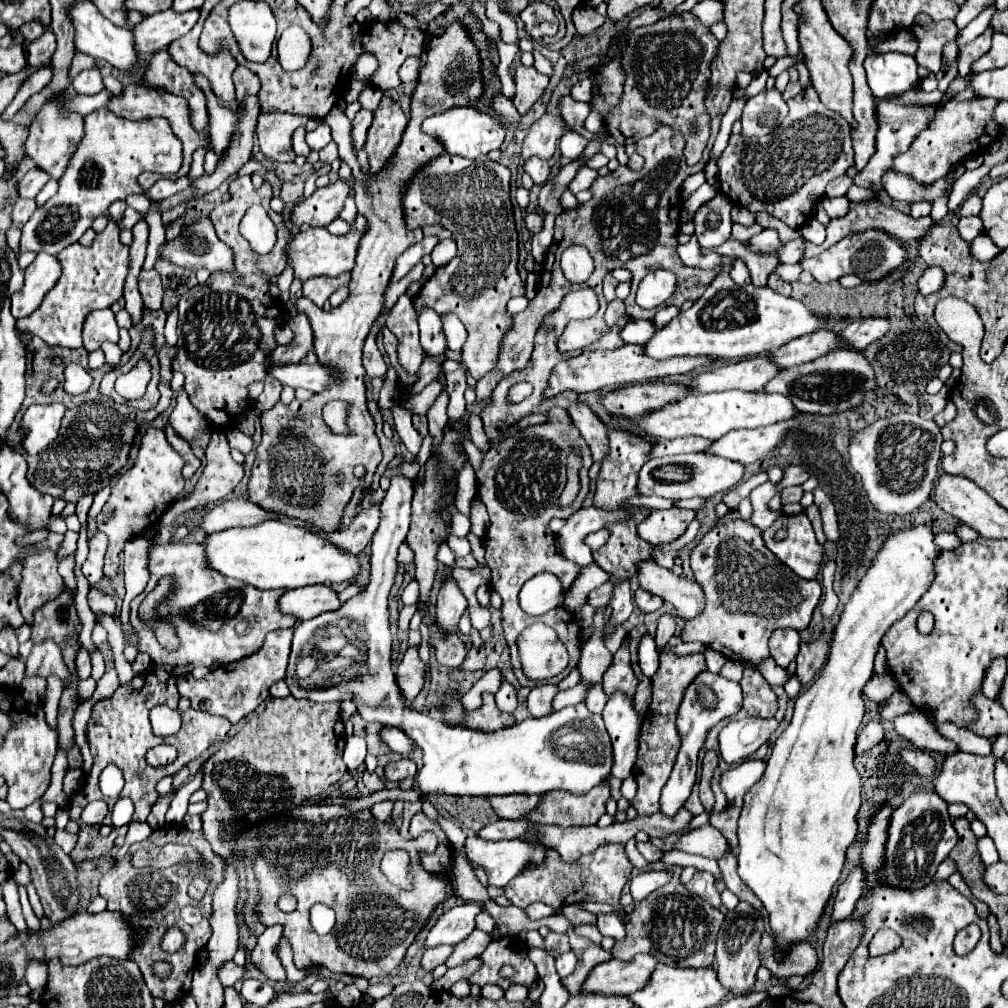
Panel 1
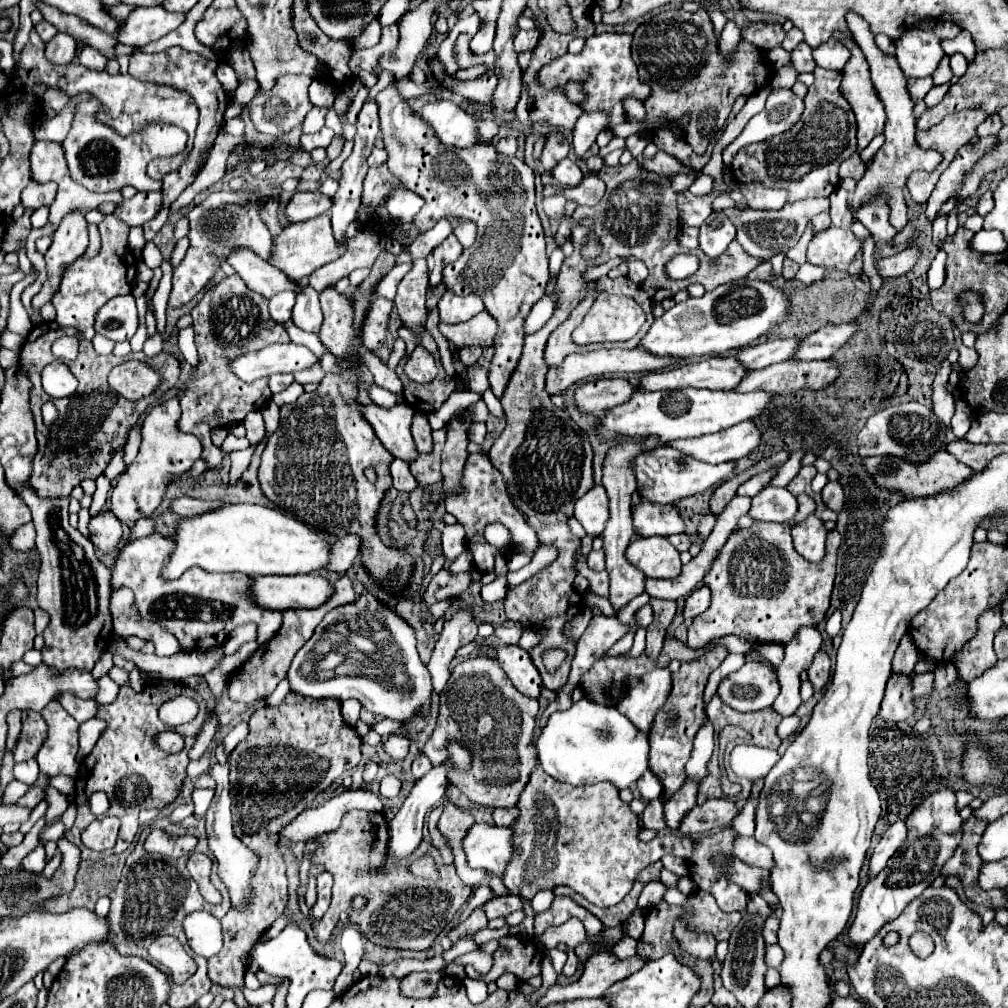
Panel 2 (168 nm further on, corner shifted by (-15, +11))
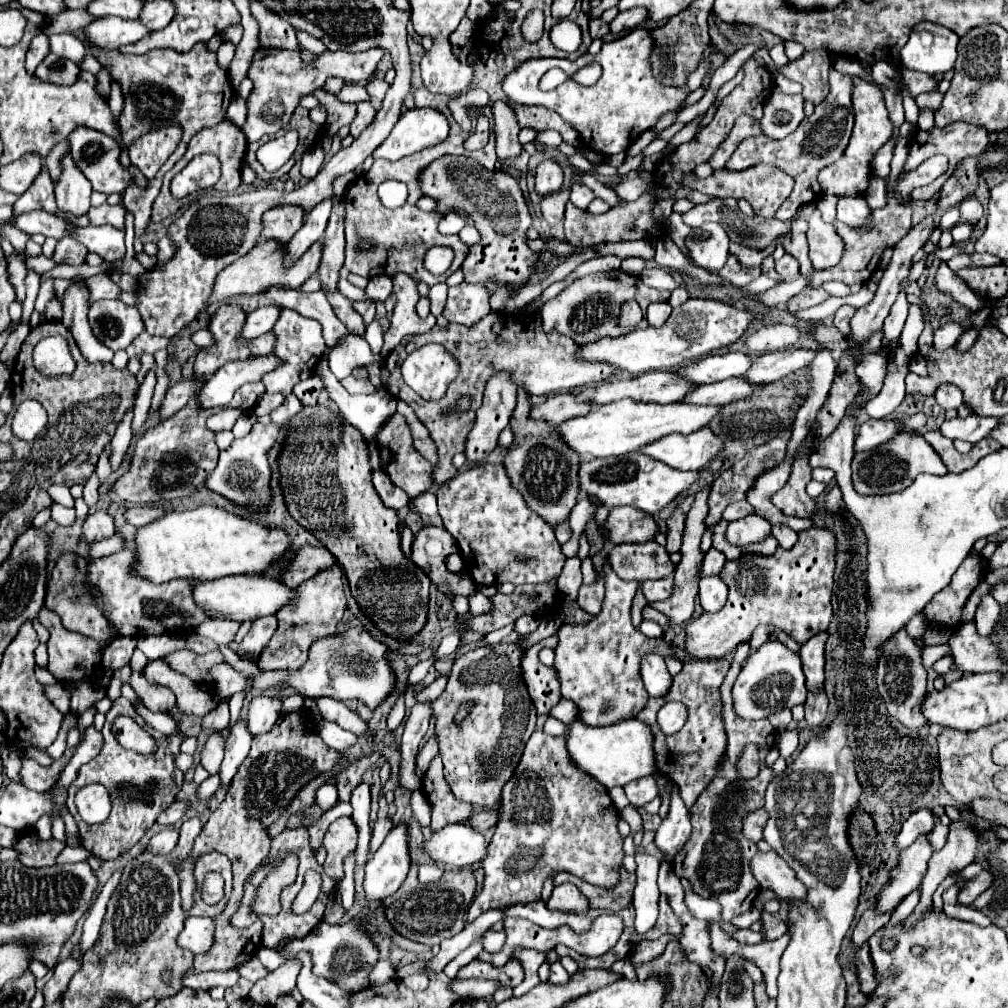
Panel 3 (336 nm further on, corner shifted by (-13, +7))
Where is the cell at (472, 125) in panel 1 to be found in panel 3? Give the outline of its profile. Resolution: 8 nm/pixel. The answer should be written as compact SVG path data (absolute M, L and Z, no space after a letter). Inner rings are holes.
M412 108L400 116L390 136L374 150L372 158L390 162L430 148L448 136L448 120L434 108Z

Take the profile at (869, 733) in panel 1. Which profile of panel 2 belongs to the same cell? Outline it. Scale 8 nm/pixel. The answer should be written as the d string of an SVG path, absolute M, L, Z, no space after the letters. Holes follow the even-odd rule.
M892 674L886 686L886 696L880 706L880 716L886 722L902 722L910 718L912 712L914 712L914 700L910 694L910 678Z

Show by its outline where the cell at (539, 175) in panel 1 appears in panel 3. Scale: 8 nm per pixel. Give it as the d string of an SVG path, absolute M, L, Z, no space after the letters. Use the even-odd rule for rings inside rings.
M572 184L572 194L570 194L570 202L582 210L586 210L590 206L590 202L596 198L596 194L584 186L584 184Z

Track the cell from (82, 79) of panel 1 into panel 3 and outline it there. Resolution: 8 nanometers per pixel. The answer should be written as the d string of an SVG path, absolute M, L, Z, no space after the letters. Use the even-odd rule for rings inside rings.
M52 34L50 36L50 52L74 60L76 64L86 56L86 46L74 34Z

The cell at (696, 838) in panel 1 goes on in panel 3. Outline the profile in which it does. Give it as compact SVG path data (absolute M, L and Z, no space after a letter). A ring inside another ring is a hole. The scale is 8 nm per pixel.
M760 852L752 862L754 878L758 878L760 888L770 888L782 898L804 900L808 890L796 878L796 872L774 852Z

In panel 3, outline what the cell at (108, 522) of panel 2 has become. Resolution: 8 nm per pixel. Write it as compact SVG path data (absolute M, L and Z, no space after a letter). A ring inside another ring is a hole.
M92 512L84 522L84 540L94 542L114 536L114 520L106 512Z

